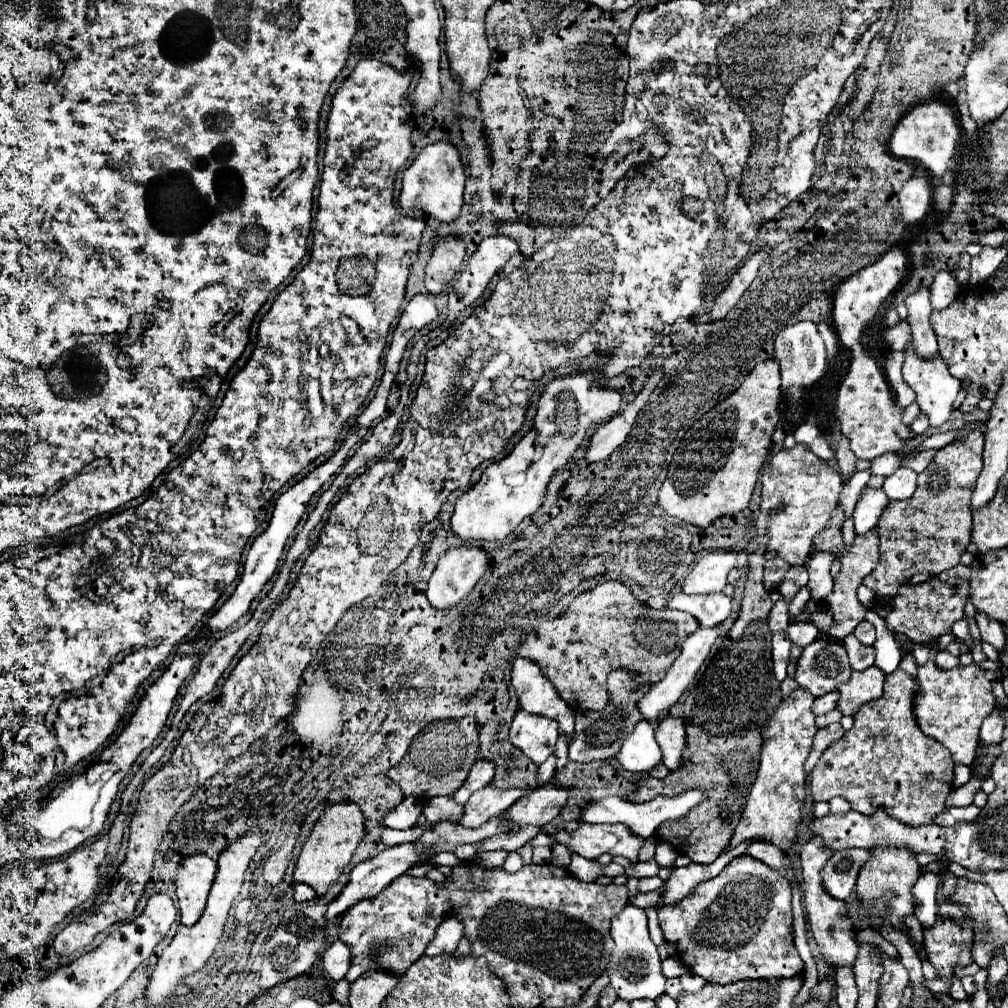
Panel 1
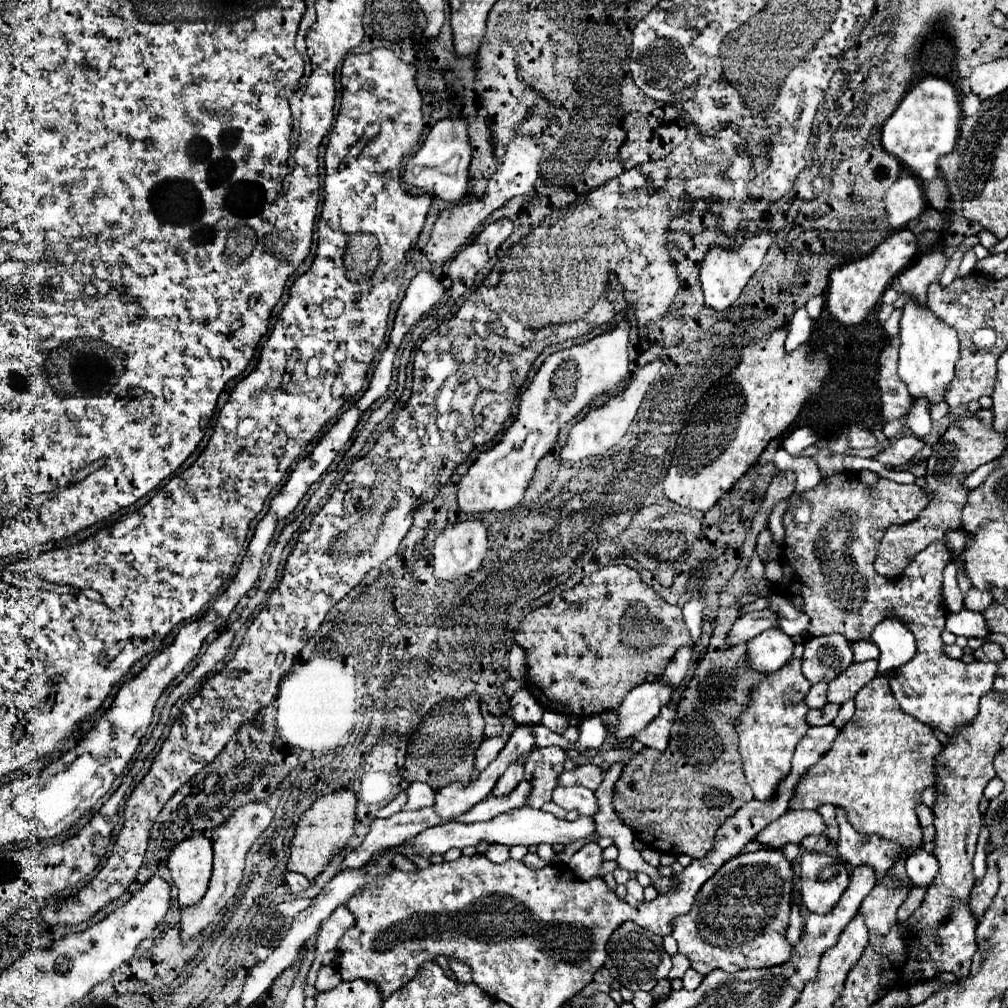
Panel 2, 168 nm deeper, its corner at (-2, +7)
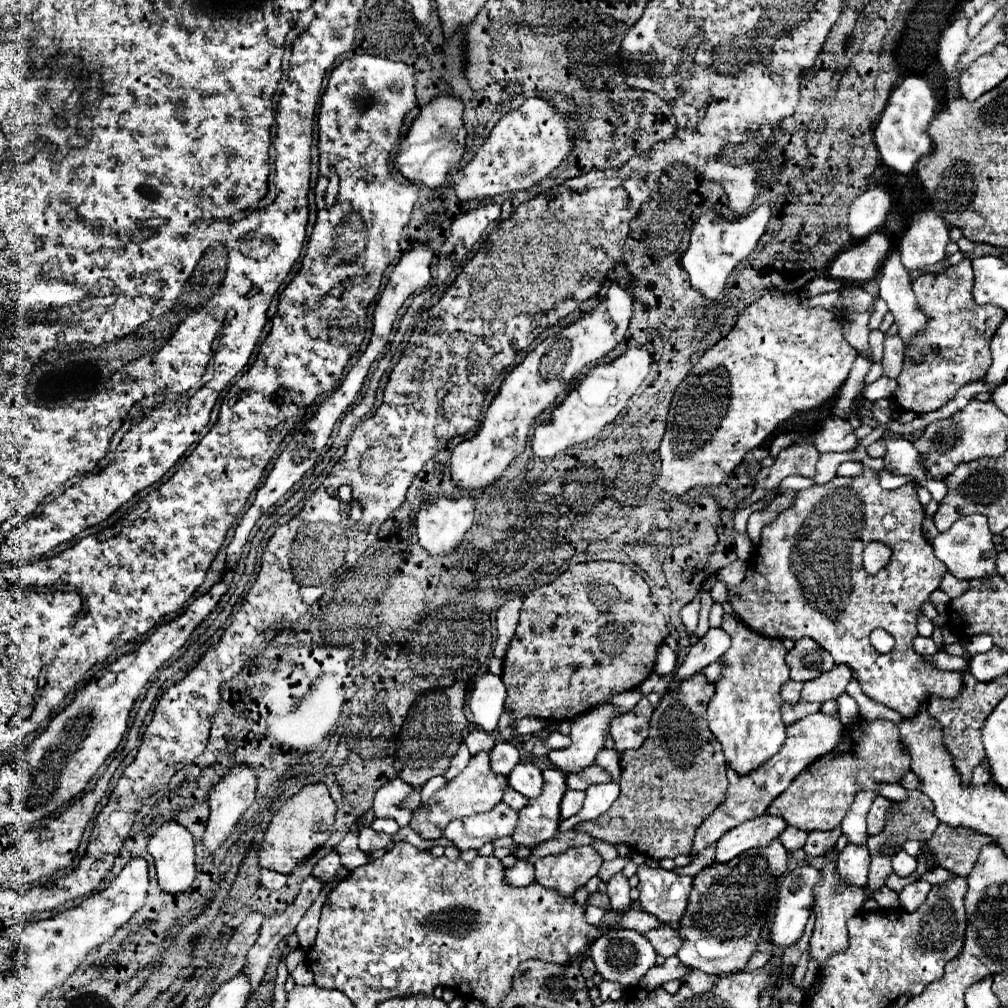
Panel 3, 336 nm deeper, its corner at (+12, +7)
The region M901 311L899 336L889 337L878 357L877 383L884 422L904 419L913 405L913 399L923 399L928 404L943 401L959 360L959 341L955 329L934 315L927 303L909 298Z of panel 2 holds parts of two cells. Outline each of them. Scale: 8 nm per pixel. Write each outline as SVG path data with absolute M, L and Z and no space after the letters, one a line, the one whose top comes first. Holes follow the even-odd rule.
M907 299L899 328L899 366L898 374L913 399L923 399L928 404L945 399L946 389L954 379L955 364L959 360L959 341L955 329L942 322L927 303Z
M899 336L889 337L889 342L878 357L877 383L884 422L904 419L913 405L913 397L908 391L908 386L898 374L900 343Z

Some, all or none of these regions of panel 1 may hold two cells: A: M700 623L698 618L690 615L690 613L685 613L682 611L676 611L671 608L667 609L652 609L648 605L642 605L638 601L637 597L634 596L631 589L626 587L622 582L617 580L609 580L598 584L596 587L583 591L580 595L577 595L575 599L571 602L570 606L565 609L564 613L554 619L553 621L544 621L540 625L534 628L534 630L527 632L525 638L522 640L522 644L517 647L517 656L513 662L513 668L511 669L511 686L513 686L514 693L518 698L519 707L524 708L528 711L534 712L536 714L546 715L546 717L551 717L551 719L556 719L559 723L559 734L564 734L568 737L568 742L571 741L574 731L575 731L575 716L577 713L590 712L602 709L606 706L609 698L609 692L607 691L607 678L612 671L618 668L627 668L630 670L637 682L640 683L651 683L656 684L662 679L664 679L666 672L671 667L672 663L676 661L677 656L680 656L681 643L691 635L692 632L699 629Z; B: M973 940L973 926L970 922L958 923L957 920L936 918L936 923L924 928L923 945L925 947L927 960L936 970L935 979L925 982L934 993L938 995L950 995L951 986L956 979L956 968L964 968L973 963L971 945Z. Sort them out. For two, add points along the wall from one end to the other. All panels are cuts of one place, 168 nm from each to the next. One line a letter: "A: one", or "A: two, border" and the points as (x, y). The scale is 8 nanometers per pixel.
A: two, border (517, 656), (529, 658), (554, 687), (557, 694), (576, 713)
B: one

